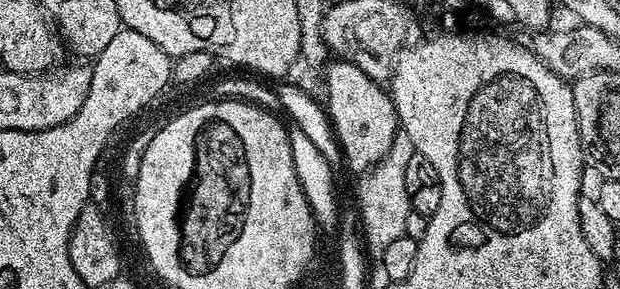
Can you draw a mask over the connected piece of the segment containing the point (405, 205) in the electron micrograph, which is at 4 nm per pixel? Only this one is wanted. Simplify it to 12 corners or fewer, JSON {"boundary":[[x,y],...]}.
{"boundary":[[398,129],[360,177],[355,207],[370,261],[405,235],[403,178],[416,148]]}

